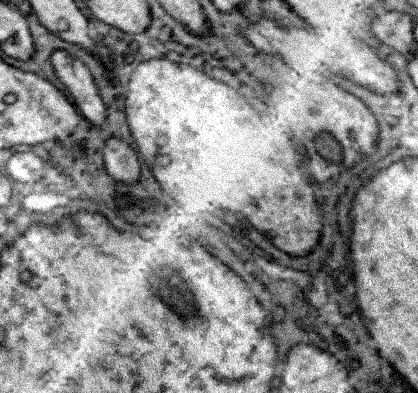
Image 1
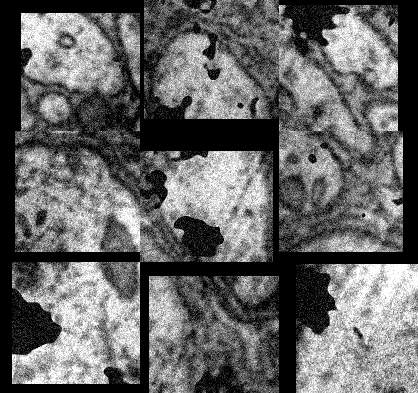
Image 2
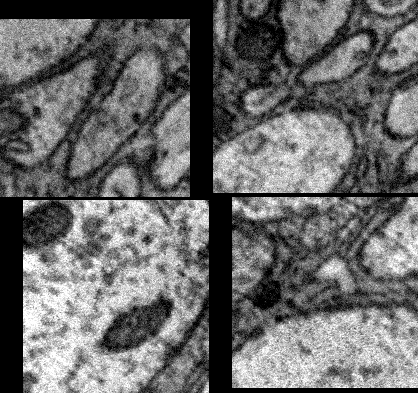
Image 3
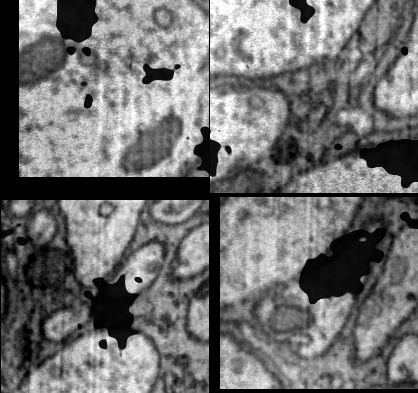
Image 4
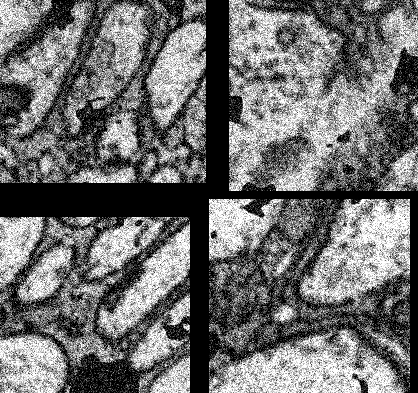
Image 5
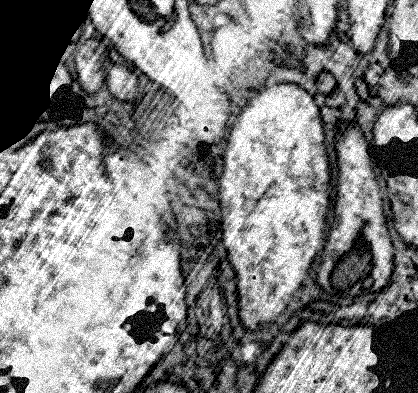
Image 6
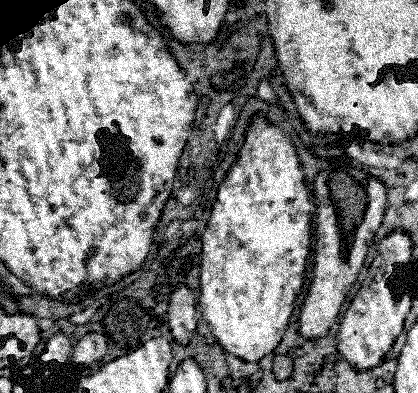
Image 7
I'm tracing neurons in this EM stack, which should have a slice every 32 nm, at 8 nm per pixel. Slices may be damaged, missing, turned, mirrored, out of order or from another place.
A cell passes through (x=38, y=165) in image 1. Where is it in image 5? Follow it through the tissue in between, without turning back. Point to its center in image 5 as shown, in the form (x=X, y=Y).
(x=397, y=27)

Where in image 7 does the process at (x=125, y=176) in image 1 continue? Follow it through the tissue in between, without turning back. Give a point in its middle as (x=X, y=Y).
(x=183, y=314)

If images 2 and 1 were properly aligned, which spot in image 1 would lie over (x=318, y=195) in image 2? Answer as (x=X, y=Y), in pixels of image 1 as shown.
(x=353, y=138)

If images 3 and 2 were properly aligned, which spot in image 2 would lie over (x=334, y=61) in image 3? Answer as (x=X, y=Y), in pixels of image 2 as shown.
(x=133, y=48)

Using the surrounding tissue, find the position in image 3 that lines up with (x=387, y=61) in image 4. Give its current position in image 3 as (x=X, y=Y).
(x=381, y=219)

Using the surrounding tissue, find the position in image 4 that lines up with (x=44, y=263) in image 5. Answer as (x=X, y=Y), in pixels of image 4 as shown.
(x=138, y=258)

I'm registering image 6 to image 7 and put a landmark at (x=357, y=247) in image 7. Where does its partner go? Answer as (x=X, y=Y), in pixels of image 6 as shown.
(x=374, y=215)

